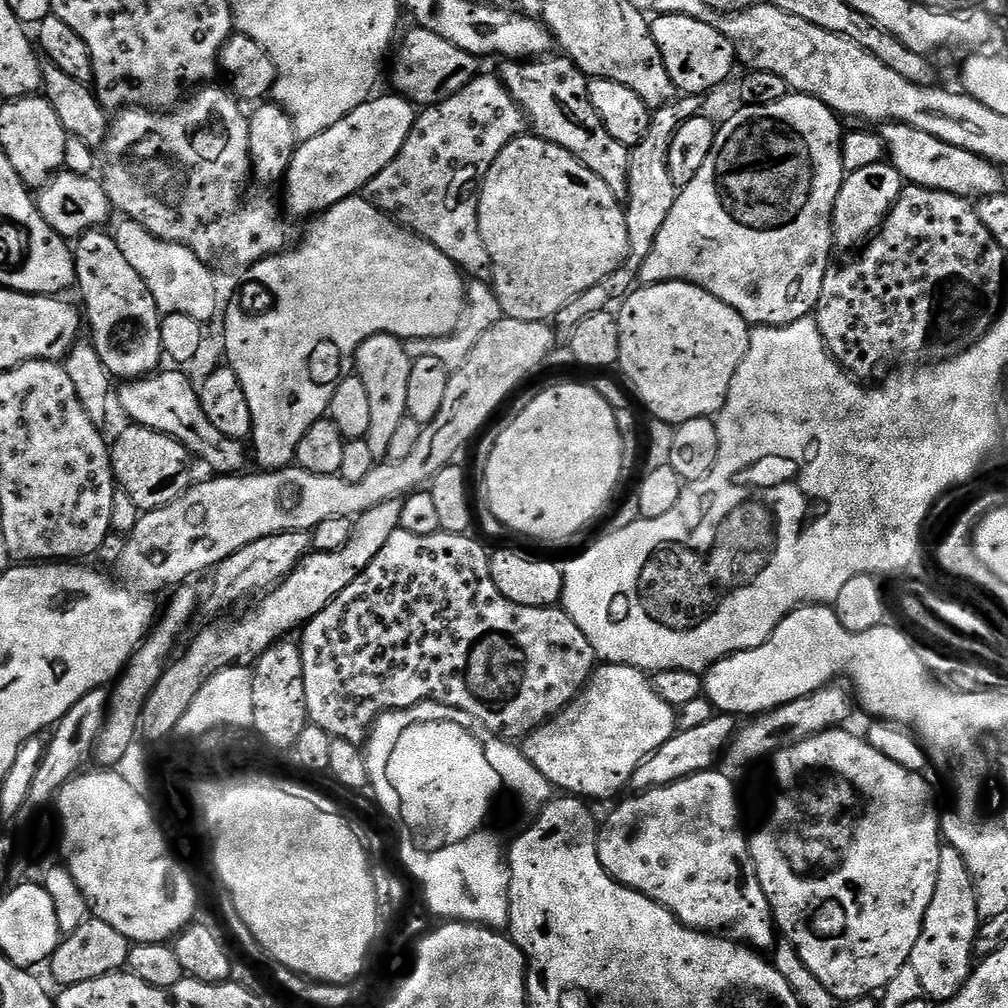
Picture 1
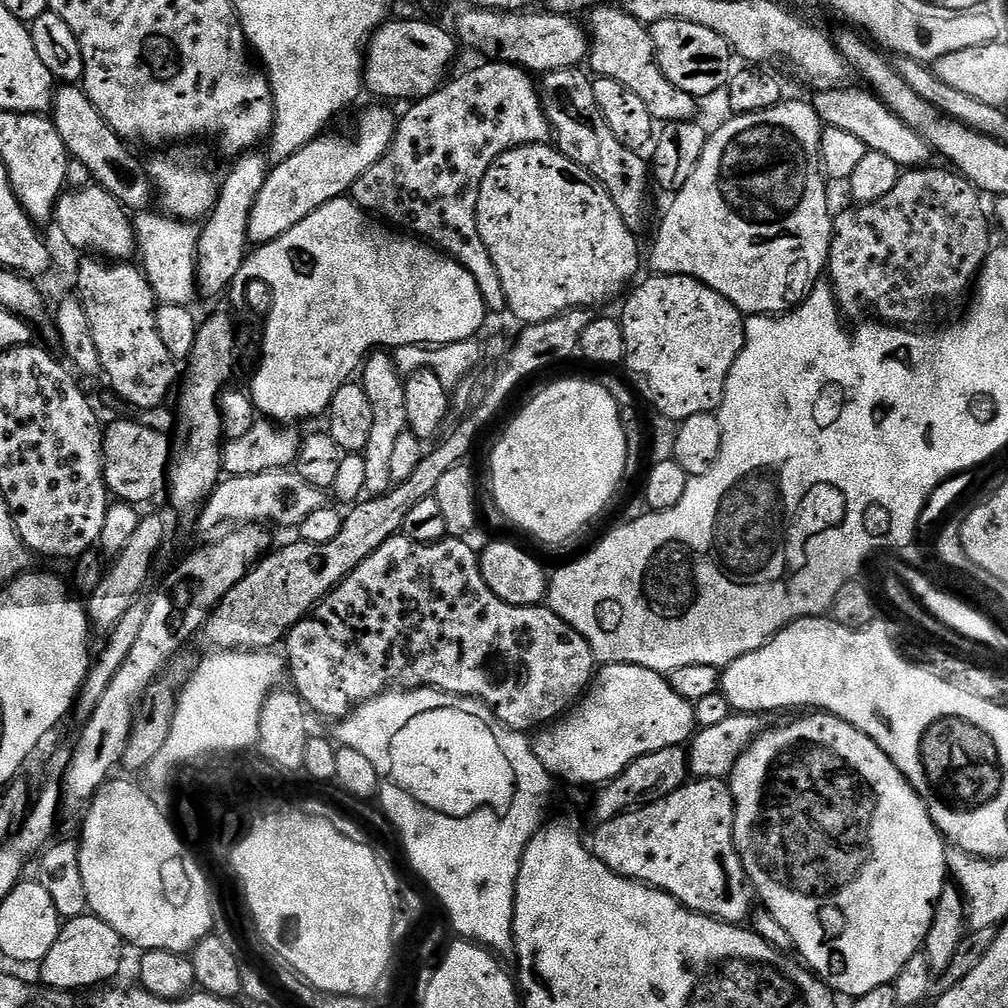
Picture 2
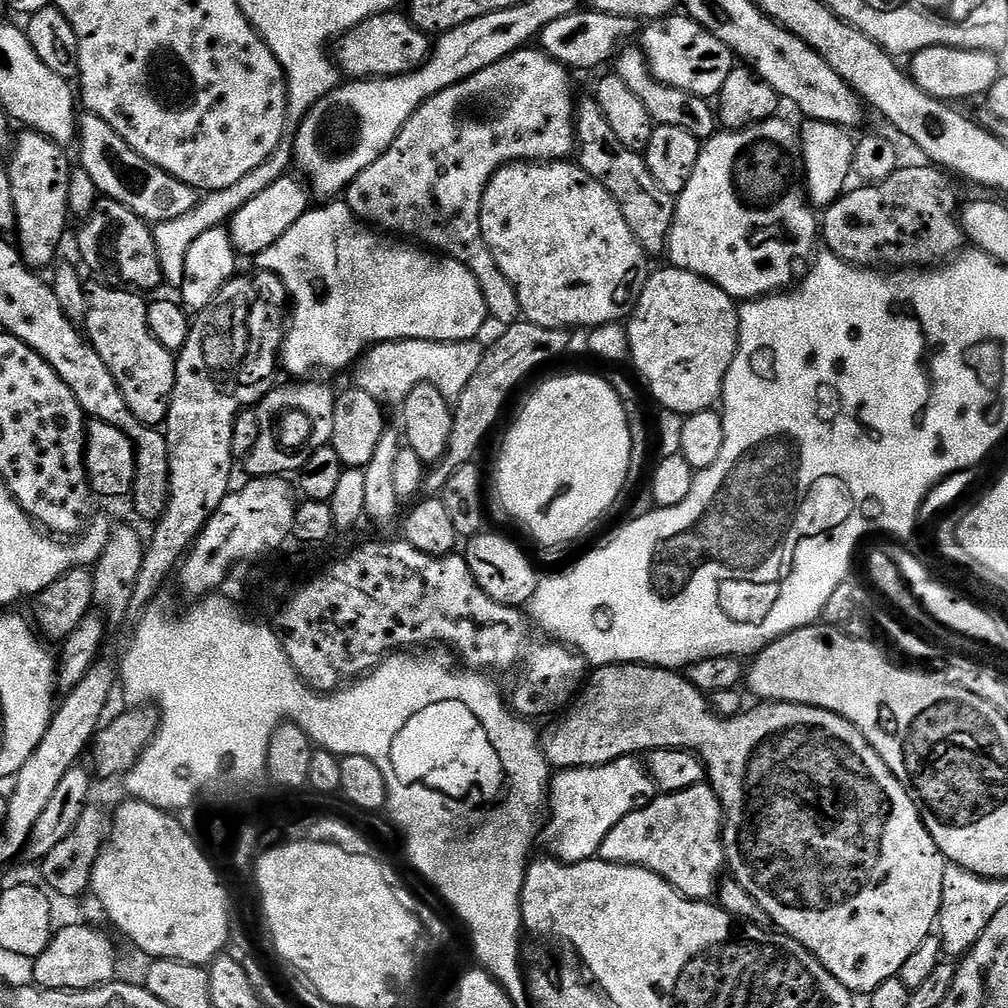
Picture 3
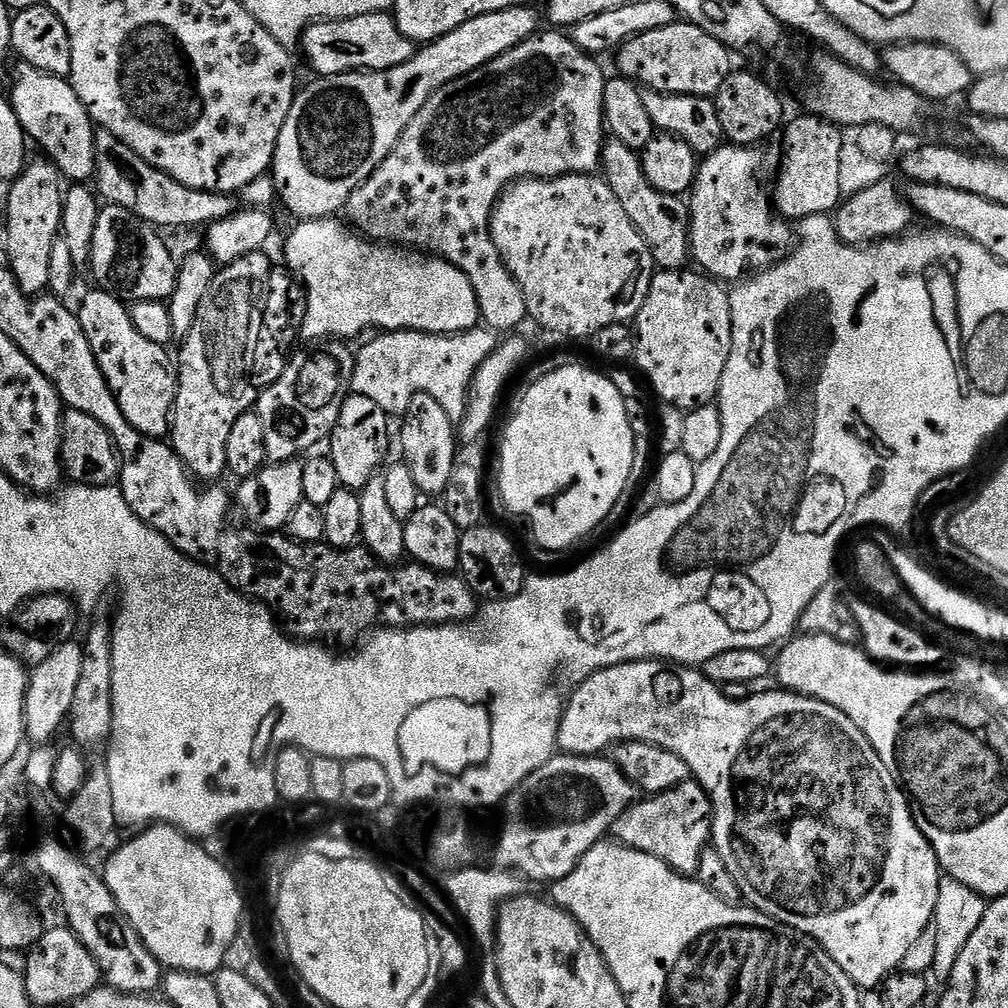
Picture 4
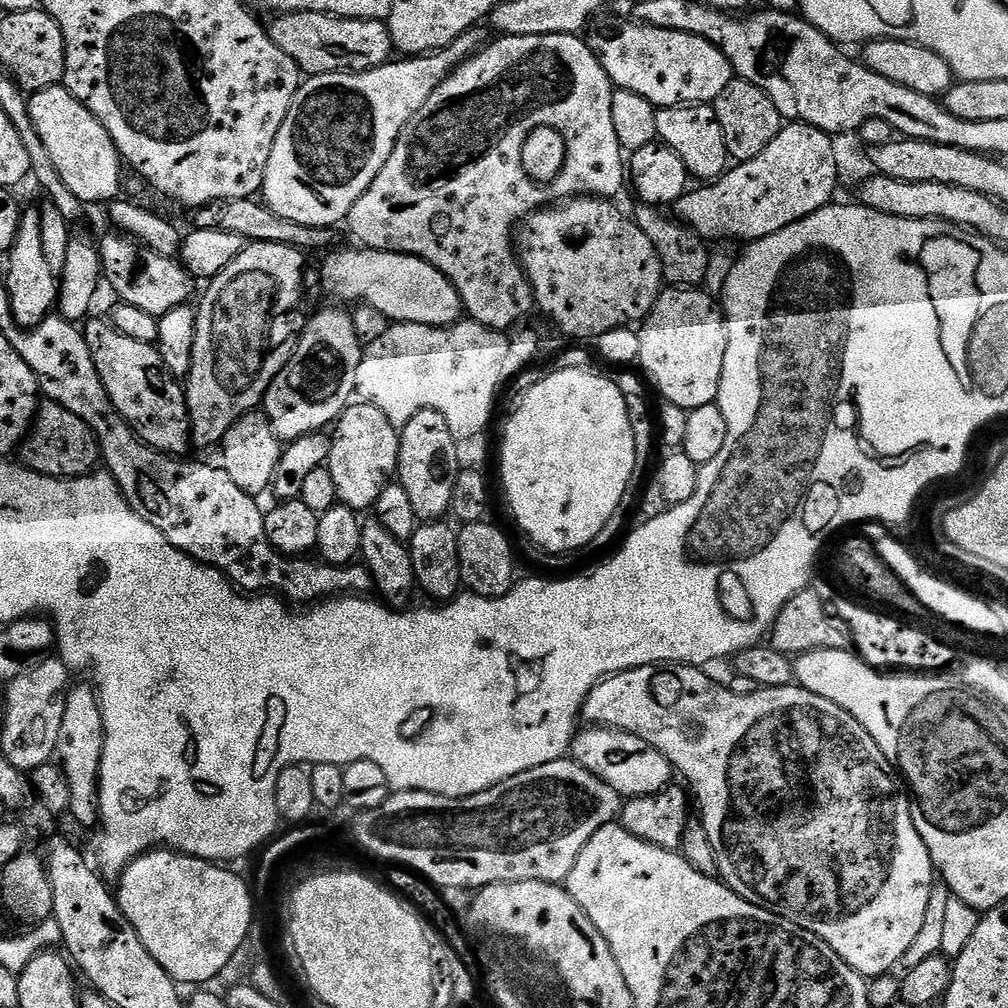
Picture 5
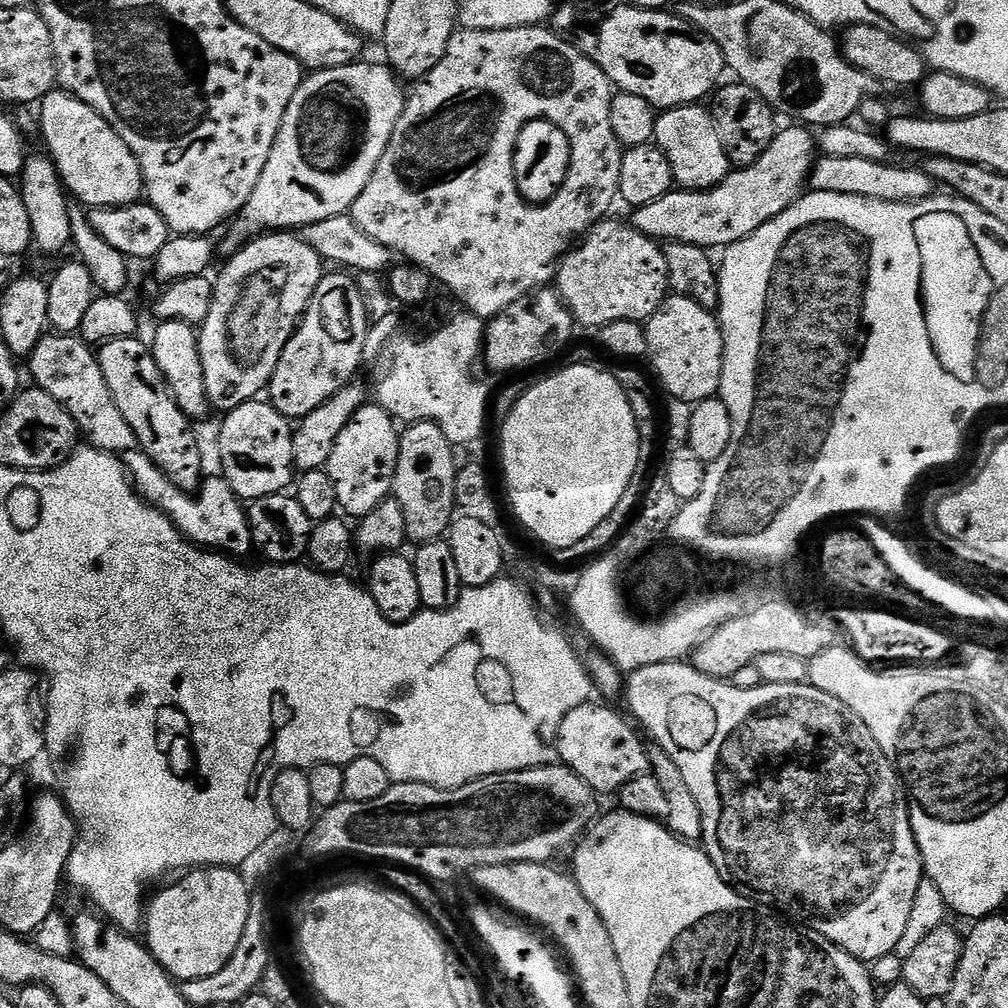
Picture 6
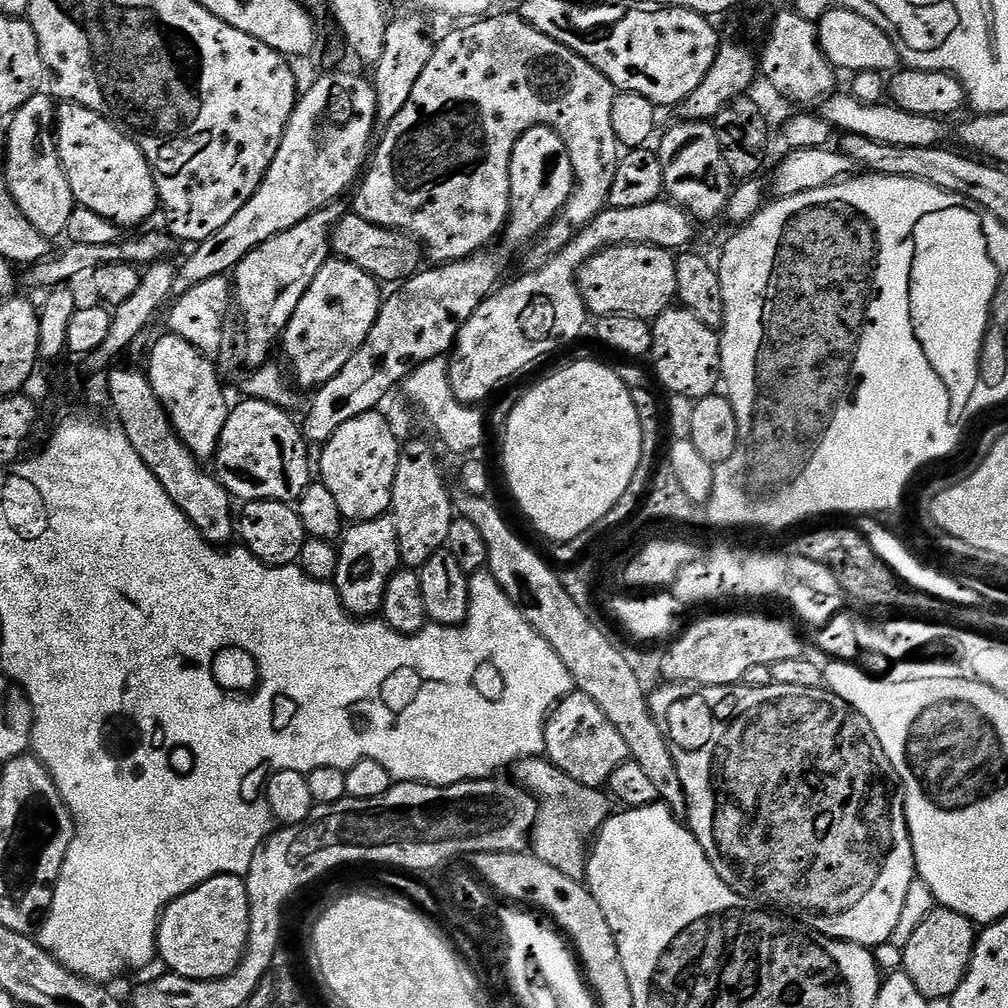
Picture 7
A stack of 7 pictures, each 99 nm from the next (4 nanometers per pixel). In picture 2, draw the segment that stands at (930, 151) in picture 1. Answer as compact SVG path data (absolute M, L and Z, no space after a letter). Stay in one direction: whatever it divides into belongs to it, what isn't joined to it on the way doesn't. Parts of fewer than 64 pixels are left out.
M841 87L839 90L820 90L815 93L816 97L810 100L816 113L820 115L821 125L838 130L846 130L846 134L854 134L868 147L869 152L886 154L901 169L911 170L917 166L929 163L930 149L928 143L920 137L902 118L898 118L888 109L871 91L856 88Z

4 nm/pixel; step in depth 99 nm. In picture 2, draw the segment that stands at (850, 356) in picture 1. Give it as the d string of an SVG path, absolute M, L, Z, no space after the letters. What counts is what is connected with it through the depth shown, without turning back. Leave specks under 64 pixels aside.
M917 166L911 170L901 171L900 177L898 178L898 182L894 182L894 190L889 190L887 194L882 194L882 198L878 198L874 202L870 202L869 204L856 204L855 206L851 206L852 208L848 208L845 212L837 211L835 213L833 222L832 222L832 241L830 242L830 250L828 251L828 267L826 269L827 279L830 281L830 287L832 289L833 294L836 296L836 304L839 306L841 313L845 317L848 316L852 320L856 320L855 322L863 321L865 318L871 317L868 316L873 312L875 319L877 321L883 322L885 324L895 324L897 326L916 326L920 319L923 318L924 315L928 312L928 307L931 306L935 300L956 300L960 295L963 294L964 291L971 289L973 287L974 281L979 277L980 269L984 267L984 263L986 262L986 258L988 257L988 253L992 251L994 247L994 241L992 241L992 232L988 229L988 220L990 224L990 216L984 213L984 204L980 199L982 199L981 193L977 190L976 187L973 186L965 176L961 176L959 172L955 170L949 170L947 167L944 168L932 168L933 166Z

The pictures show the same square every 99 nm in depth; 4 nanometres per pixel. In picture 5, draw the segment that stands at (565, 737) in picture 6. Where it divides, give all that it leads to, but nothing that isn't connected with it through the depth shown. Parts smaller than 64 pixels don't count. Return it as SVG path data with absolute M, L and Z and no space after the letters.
M588 726L585 729L585 732L584 729L577 731L572 741L571 759L590 770L590 774L602 778L602 782L606 782L606 786L614 789L621 798L649 796L673 783L671 762L661 752L654 750L650 742L617 728Z

